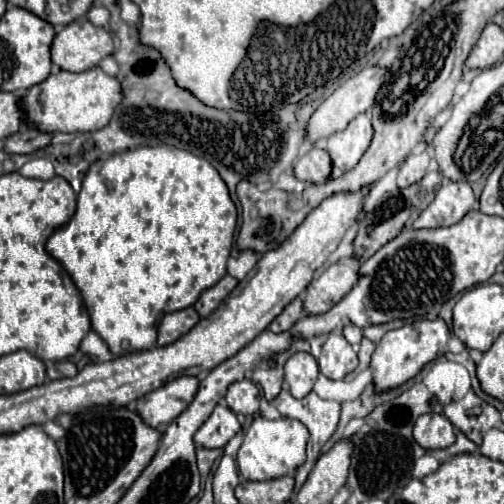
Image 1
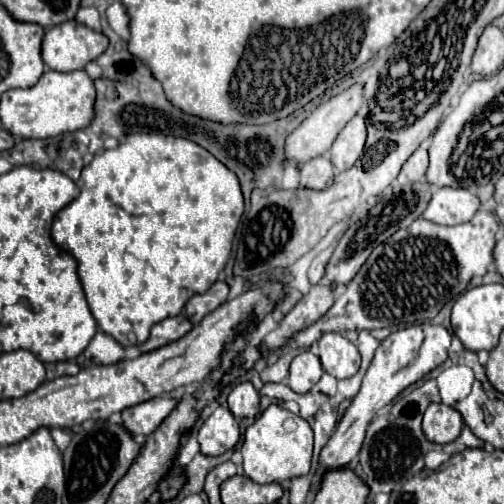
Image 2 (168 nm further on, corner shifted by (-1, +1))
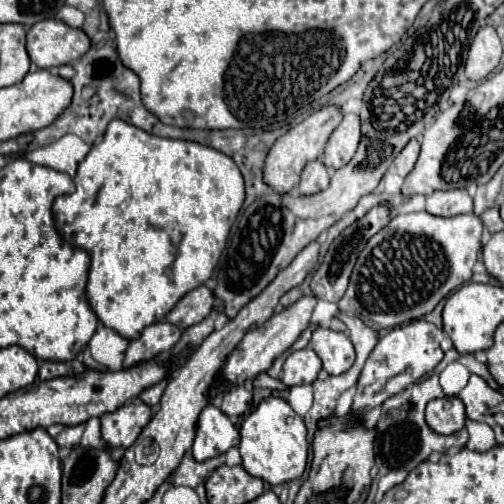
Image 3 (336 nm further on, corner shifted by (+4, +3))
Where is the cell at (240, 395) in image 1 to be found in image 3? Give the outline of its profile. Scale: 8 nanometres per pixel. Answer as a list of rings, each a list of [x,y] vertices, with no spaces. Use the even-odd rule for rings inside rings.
[[[237,385],[237,387],[231,387],[223,399],[221,399],[221,411],[229,417],[237,417],[237,415],[243,415],[249,411],[251,407],[251,391],[247,391],[243,385]]]

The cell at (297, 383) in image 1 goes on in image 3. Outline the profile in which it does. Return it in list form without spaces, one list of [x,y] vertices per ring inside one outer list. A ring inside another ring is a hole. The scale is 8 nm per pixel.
[[[307,347],[301,351],[293,351],[283,365],[283,379],[281,381],[287,387],[313,383],[317,379],[319,369],[321,369],[321,359],[317,357],[317,353],[313,349]]]

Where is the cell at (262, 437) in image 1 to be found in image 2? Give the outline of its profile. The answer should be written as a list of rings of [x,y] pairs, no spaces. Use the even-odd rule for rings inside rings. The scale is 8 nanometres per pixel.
[[[270,405],[244,433],[240,447],[244,455],[244,471],[256,483],[282,483],[300,475],[308,475],[312,461],[312,429],[310,425],[280,405]]]

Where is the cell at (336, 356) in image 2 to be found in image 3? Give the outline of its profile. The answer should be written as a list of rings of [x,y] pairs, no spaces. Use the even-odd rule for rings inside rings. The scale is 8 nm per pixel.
[[[317,327],[311,337],[311,349],[323,361],[323,369],[329,375],[341,375],[351,369],[355,361],[355,349],[345,333]]]

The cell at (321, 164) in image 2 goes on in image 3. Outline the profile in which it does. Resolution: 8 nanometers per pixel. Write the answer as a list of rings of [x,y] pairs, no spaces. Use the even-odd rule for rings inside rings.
[[[309,161],[301,173],[301,183],[297,187],[299,195],[311,195],[319,193],[329,187],[329,173],[327,167],[321,161]]]

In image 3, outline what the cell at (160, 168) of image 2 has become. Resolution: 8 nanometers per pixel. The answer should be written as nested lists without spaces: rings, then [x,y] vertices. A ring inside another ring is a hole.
[[[113,119],[105,131],[105,137],[101,143],[93,145],[93,149],[89,151],[89,155],[79,163],[77,167],[77,175],[75,175],[75,193],[71,195],[61,195],[55,199],[53,203],[53,217],[55,217],[55,227],[59,231],[59,235],[63,239],[67,239],[69,243],[85,249],[89,253],[89,259],[91,259],[91,265],[89,265],[89,277],[87,277],[87,299],[89,299],[89,305],[91,309],[95,311],[95,305],[97,305],[97,317],[99,321],[117,331],[119,335],[123,335],[125,339],[133,341],[133,339],[139,339],[141,331],[151,325],[151,323],[157,323],[157,321],[163,321],[165,315],[171,311],[171,307],[191,289],[203,285],[219,257],[221,257],[221,251],[225,249],[225,243],[227,243],[227,237],[233,221],[237,219],[237,213],[243,205],[243,199],[245,199],[245,187],[243,187],[243,177],[237,169],[237,165],[233,163],[233,159],[229,159],[227,155],[223,155],[221,151],[215,151],[211,147],[205,147],[201,143],[195,143],[195,141],[183,141],[183,139],[163,139],[163,137],[155,137],[155,135],[149,135],[145,133],[143,129],[139,127],[133,127],[121,119]]]

